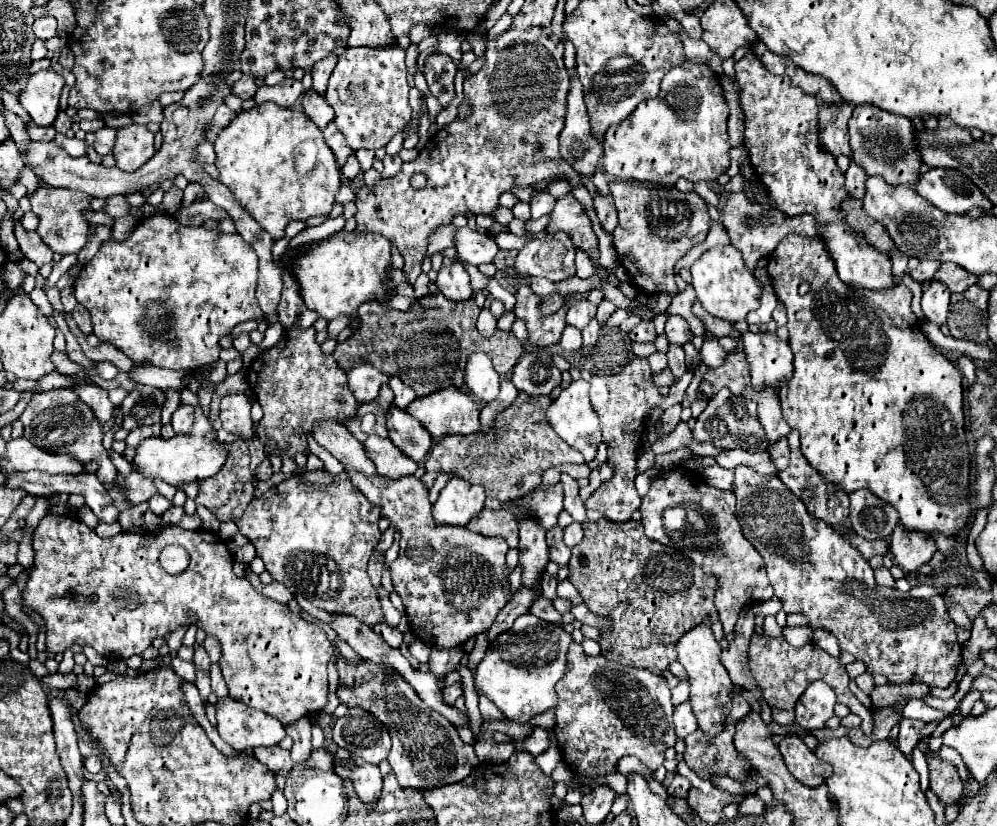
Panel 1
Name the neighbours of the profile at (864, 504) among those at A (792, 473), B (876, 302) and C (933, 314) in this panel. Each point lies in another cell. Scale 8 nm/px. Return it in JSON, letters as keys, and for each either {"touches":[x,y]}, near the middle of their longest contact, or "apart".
{"A":{"touches":[849,509]},"B":{"touches":[880,498]},"C":"apart"}

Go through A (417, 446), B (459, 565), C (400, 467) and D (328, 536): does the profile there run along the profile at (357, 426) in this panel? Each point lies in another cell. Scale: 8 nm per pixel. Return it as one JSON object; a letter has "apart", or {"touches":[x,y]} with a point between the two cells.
{"A":{"touches":[385,420]},"B":{"touches":[351,433]},"C":{"touches":[376,434]},"D":"apart"}

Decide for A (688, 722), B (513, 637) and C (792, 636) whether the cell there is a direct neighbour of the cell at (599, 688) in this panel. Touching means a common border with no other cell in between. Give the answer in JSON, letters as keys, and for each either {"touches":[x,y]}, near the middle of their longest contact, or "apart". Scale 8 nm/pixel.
{"A":{"touches":[673,722]},"B":{"touches":[563,676]},"C":"apart"}

